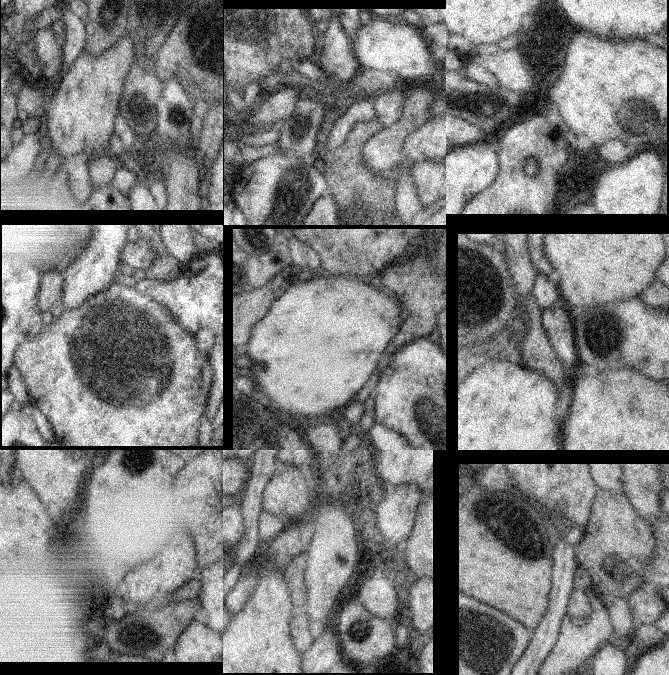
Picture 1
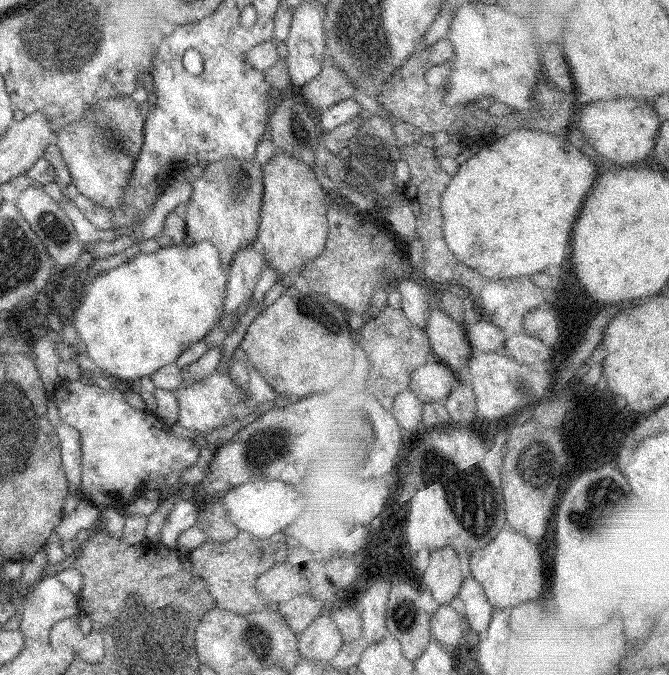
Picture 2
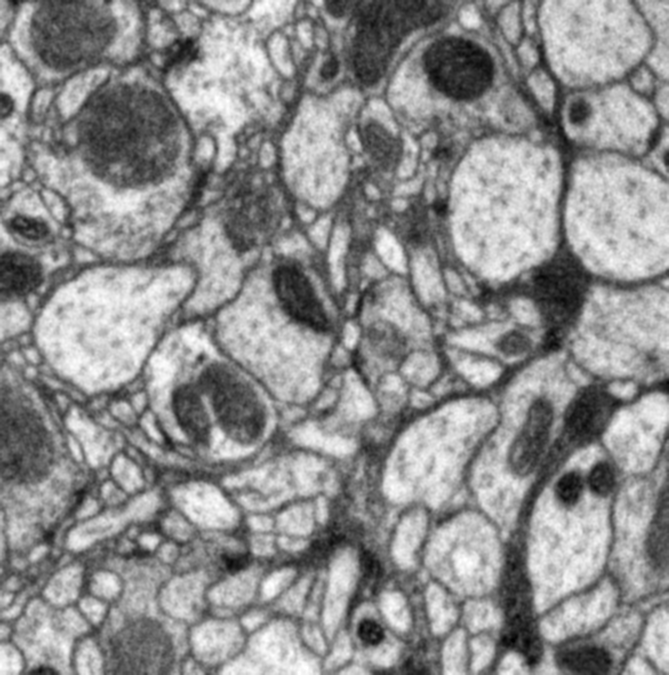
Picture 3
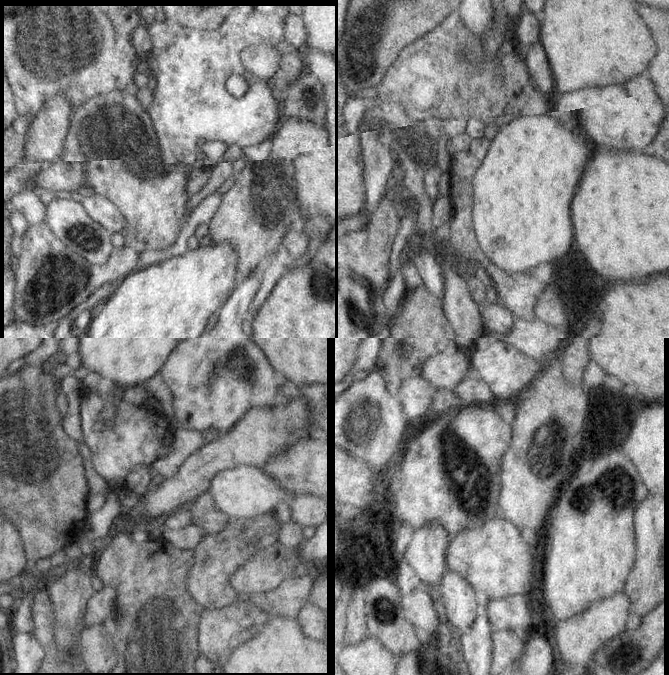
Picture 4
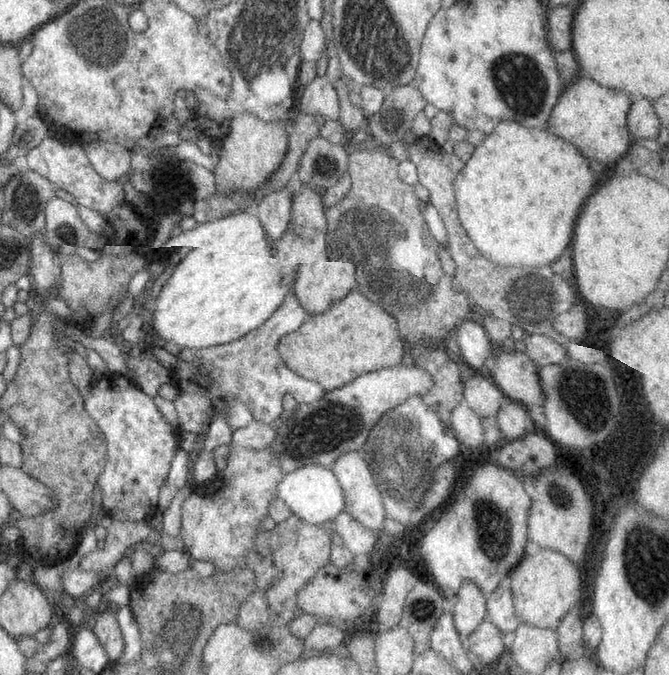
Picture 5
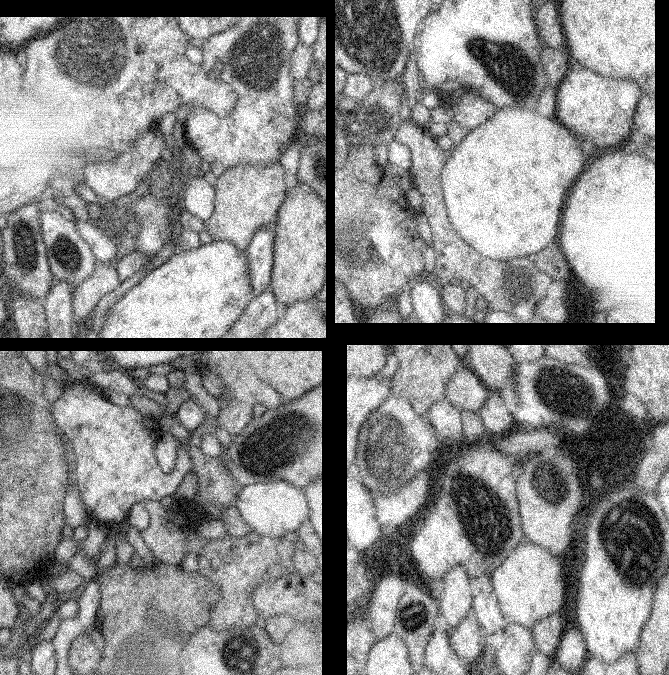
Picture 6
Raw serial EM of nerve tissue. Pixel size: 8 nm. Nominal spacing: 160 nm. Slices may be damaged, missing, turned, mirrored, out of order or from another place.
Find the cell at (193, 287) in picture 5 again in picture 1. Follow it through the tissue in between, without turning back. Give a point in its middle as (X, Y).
(320, 343)

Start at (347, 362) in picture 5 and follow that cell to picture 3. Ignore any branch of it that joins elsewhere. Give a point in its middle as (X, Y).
(284, 324)

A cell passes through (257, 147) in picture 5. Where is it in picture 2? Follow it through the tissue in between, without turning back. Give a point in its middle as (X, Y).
(227, 205)

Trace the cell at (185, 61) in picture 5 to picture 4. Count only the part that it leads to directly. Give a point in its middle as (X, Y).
(70, 45)

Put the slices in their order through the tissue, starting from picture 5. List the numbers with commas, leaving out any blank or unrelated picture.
5, 6, 2, 4, 3, 1

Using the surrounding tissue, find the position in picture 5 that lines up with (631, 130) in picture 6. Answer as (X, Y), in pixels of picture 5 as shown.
(633, 142)

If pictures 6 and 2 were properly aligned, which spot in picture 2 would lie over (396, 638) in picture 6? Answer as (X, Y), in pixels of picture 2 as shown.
(397, 635)

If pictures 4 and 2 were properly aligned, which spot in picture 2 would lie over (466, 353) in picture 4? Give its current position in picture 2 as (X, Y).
(442, 358)

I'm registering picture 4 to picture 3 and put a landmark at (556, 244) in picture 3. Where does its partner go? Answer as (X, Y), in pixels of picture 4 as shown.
(562, 232)

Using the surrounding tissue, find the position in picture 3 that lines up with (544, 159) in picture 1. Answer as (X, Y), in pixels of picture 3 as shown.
(547, 392)

